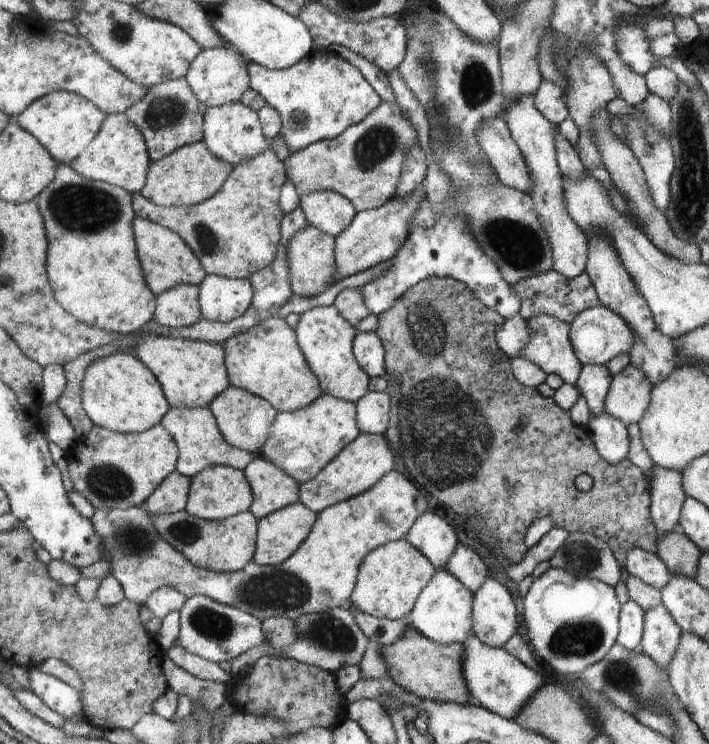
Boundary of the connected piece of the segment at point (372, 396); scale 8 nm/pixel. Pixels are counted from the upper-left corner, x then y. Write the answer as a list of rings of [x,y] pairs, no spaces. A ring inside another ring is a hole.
[[[370,391],[356,405],[361,432],[385,435],[392,412],[389,394],[385,391]]]

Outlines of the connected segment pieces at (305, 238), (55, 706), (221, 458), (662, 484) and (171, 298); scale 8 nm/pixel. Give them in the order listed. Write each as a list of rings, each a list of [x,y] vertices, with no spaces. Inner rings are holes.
[[[313,225],[301,230],[289,242],[289,268],[291,268],[291,282],[294,294],[303,298],[315,297],[333,286],[337,274],[336,258],[337,239]]]
[[[31,668],[31,691],[41,698],[54,712],[65,716],[82,715],[81,696],[69,684],[53,675]]]
[[[209,407],[170,408],[164,416],[162,425],[176,439],[180,450],[177,471],[186,477],[193,478],[209,466],[230,466],[244,471],[256,459],[253,453],[231,446],[225,440],[224,434],[216,423],[216,416]]]
[[[654,465],[653,470],[649,470],[647,488],[650,494],[649,518],[657,534],[679,531],[681,504],[686,498],[681,488],[680,474]]]
[[[180,284],[157,295],[154,321],[169,328],[193,326],[201,318],[199,286]]]

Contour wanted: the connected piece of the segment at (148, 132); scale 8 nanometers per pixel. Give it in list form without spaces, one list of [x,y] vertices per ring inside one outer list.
[[[180,78],[152,86],[141,102],[133,104],[124,113],[129,122],[133,122],[145,137],[152,162],[157,162],[184,146],[205,140],[204,120],[207,108],[197,98],[187,79]]]

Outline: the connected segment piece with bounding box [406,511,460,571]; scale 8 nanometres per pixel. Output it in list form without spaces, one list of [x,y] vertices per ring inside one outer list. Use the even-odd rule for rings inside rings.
[[[427,511],[415,524],[406,540],[411,542],[438,571],[446,570],[449,558],[459,546],[453,527],[435,512]]]

